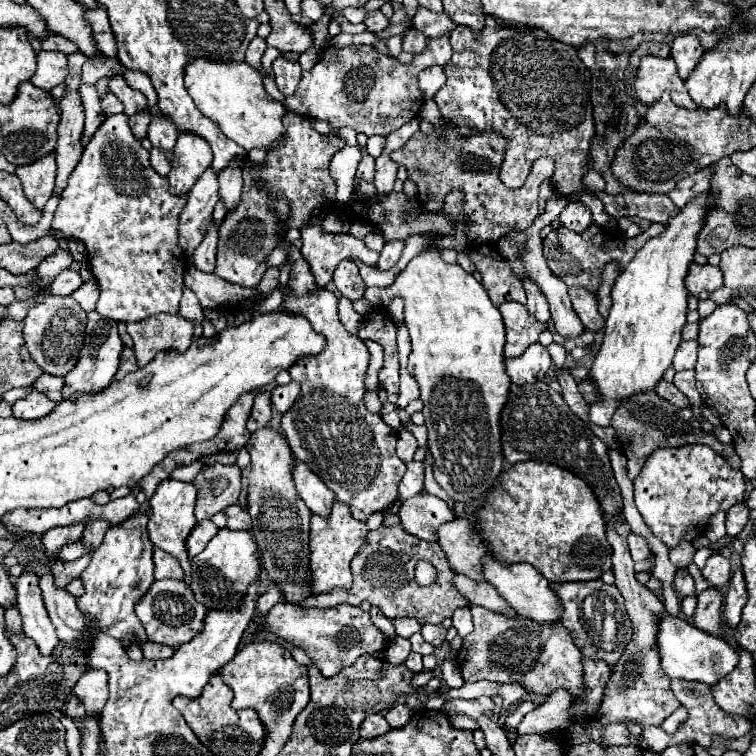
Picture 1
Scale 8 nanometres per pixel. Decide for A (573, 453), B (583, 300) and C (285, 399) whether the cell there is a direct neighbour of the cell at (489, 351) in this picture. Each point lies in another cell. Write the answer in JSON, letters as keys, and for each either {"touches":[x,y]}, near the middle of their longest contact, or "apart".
{"A":{"touches":[500,426]},"B":"apart","C":"apart"}

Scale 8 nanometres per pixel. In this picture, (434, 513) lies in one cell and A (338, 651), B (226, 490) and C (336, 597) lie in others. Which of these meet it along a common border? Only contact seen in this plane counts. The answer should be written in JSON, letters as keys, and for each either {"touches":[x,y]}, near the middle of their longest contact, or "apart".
{"A":"apart","B":"apart","C":{"touches":[414,535]}}

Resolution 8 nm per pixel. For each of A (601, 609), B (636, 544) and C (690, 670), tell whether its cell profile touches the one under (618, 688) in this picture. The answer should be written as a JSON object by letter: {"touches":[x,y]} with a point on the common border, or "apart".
{"A":{"touches":[629,619]},"B":{"touches":[628,547]},"C":{"touches":[659,650]}}

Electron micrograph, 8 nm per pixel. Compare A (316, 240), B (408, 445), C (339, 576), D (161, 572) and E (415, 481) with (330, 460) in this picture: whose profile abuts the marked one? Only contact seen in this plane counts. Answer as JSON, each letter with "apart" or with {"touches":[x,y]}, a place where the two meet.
{"A":{"touches":[310,271]},"B":{"touches":[395,450]},"C":{"touches":[349,511]},"D":"apart","E":{"touches":[399,481]}}

